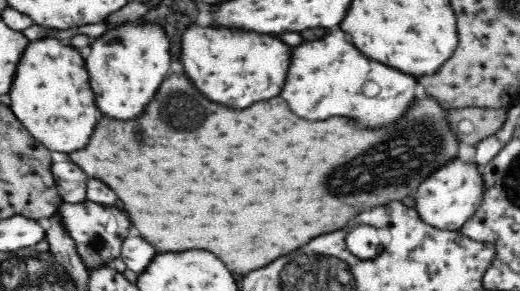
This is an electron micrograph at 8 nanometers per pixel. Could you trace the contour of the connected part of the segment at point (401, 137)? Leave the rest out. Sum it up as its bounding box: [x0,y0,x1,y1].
[67,74,463,274]

